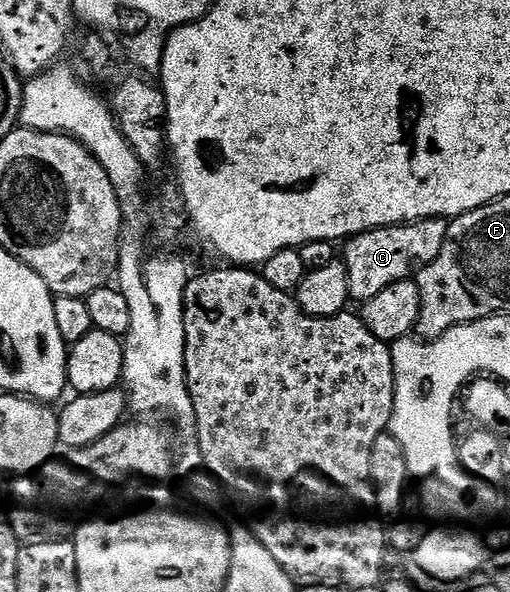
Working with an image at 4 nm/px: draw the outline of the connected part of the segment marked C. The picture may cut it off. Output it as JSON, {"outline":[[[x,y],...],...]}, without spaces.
{"outline":[[[434,218],[417,220],[413,224],[391,224],[348,237],[343,244],[343,259],[350,301],[370,300],[395,282],[414,279],[417,273],[439,258],[439,250],[443,250],[448,229],[448,219]]]}

